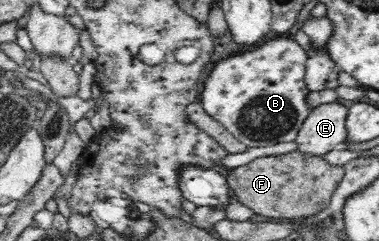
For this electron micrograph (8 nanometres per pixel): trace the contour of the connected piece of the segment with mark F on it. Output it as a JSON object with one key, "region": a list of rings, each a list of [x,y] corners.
{"region":[[[301,151],[259,157],[246,165],[231,168],[226,180],[235,197],[259,218],[306,218],[321,214],[342,180],[344,167],[331,165],[321,156]]]}

